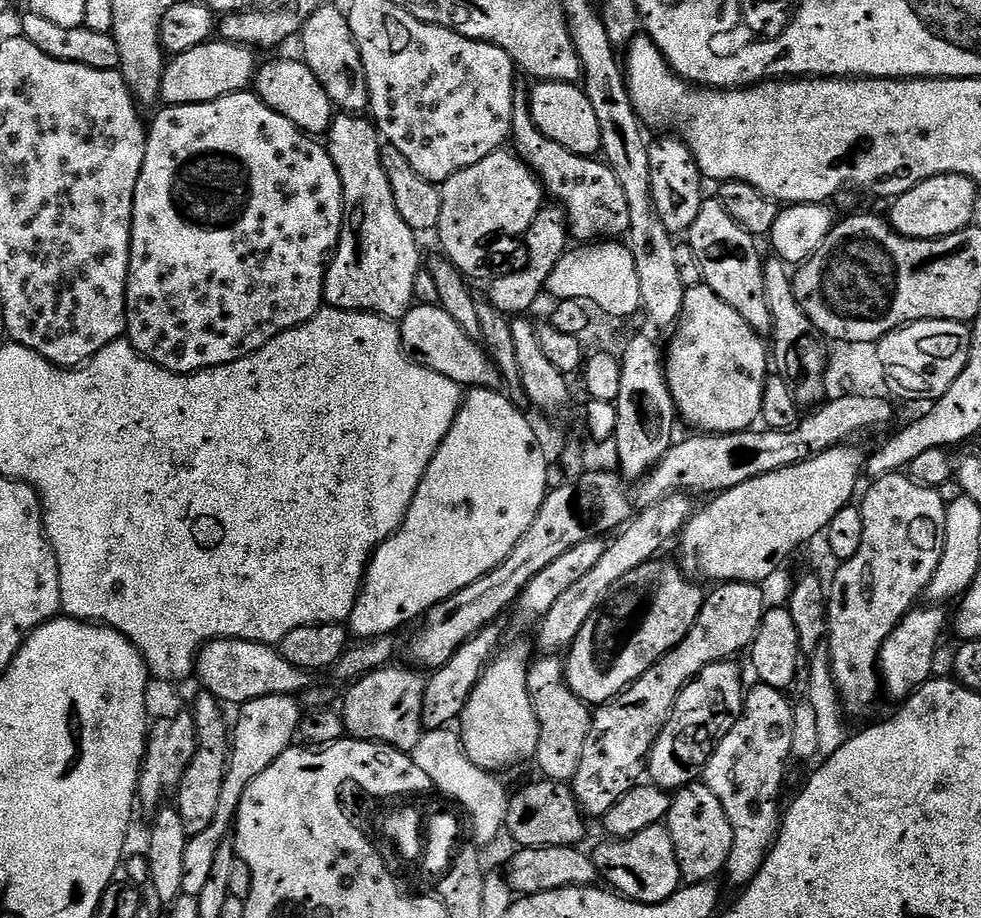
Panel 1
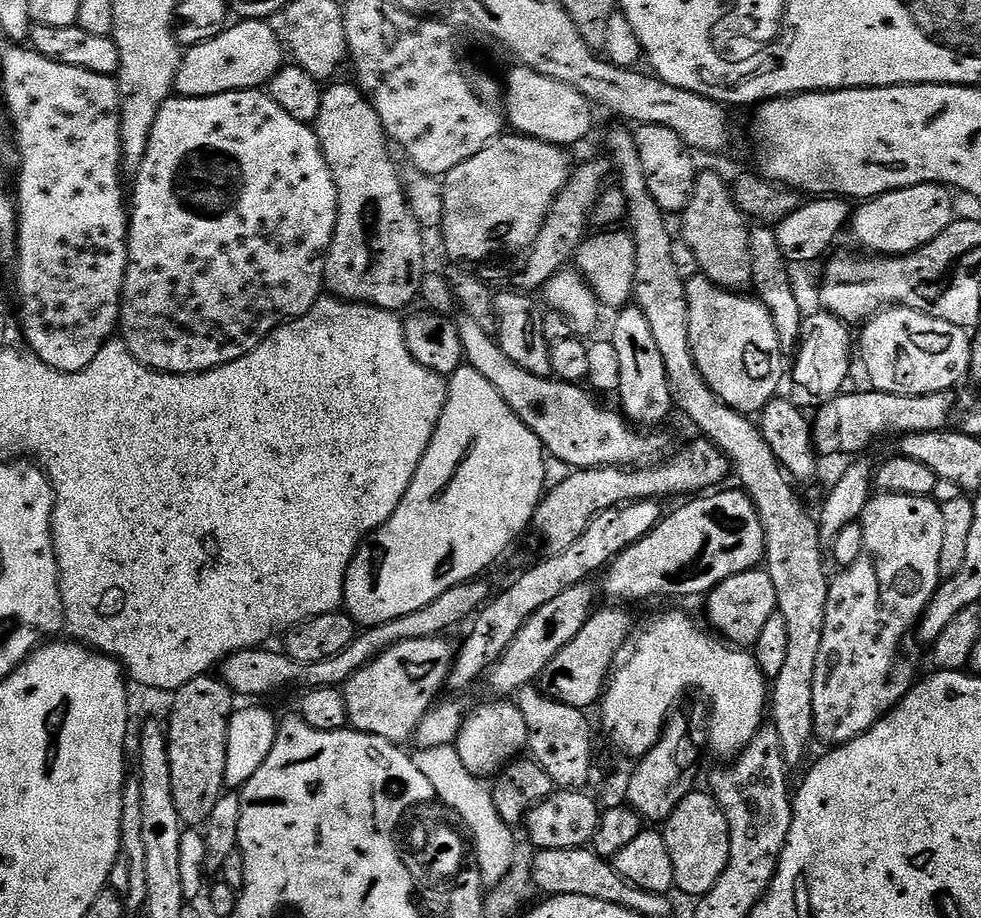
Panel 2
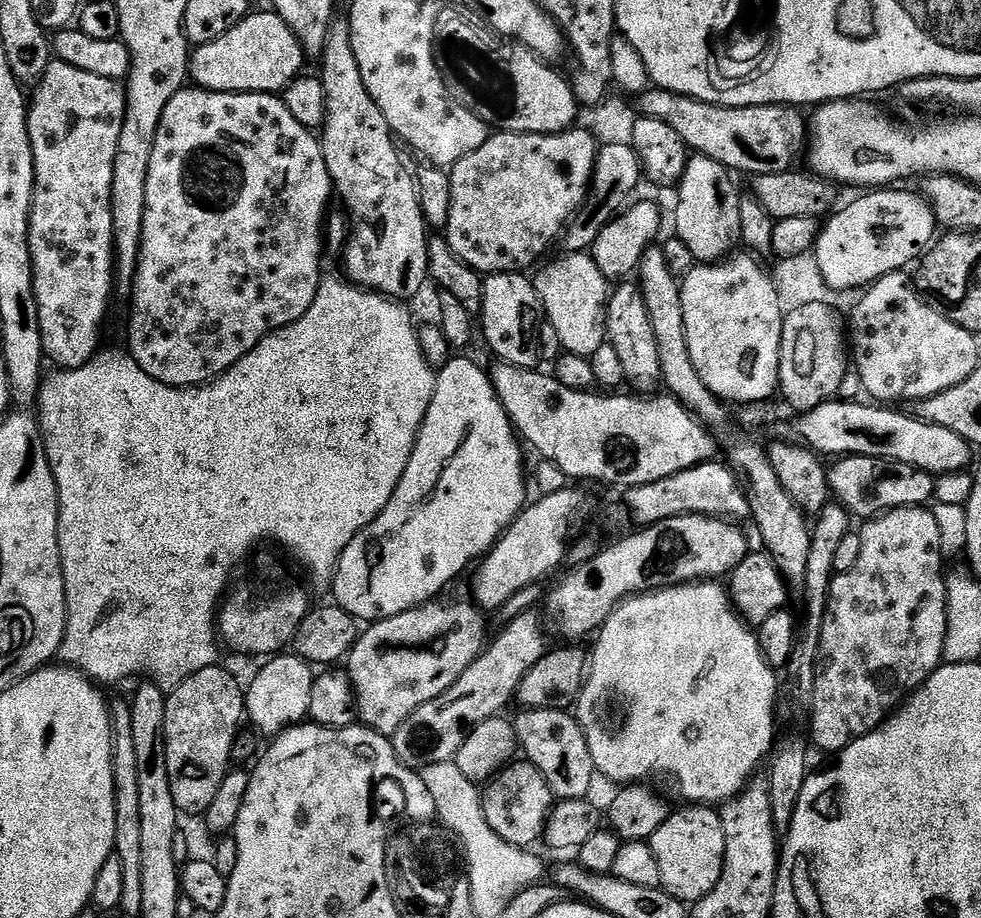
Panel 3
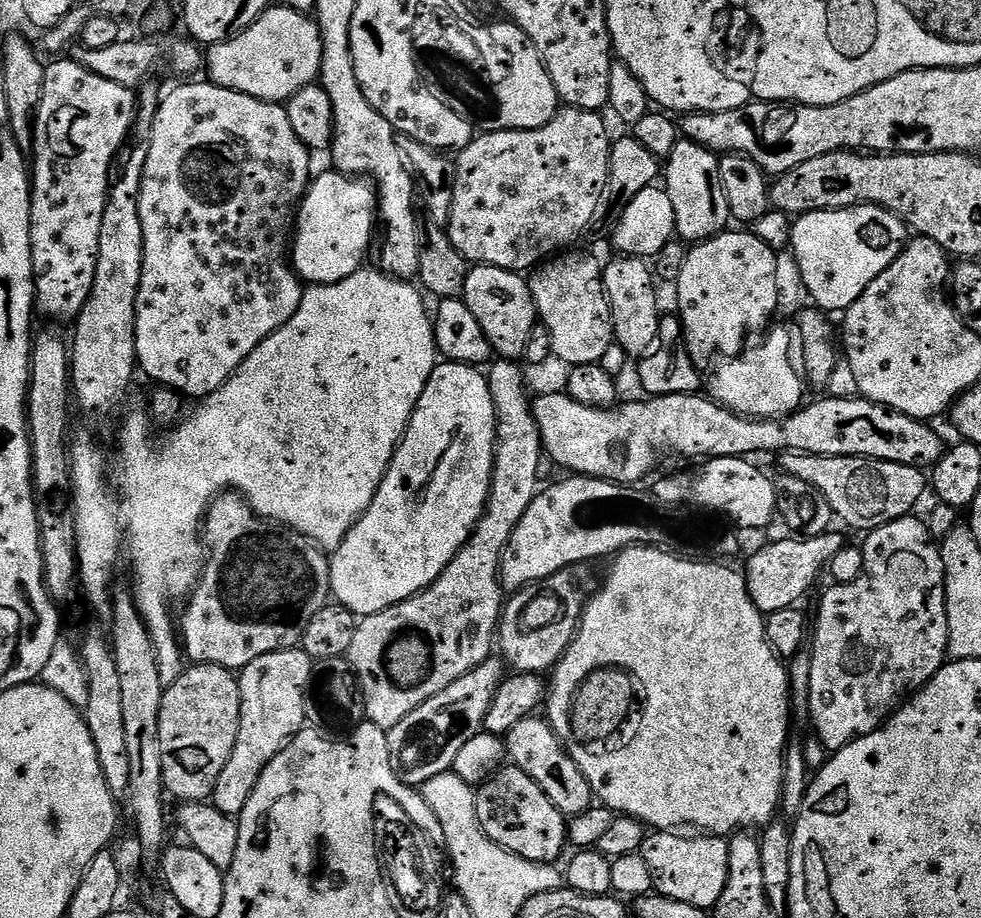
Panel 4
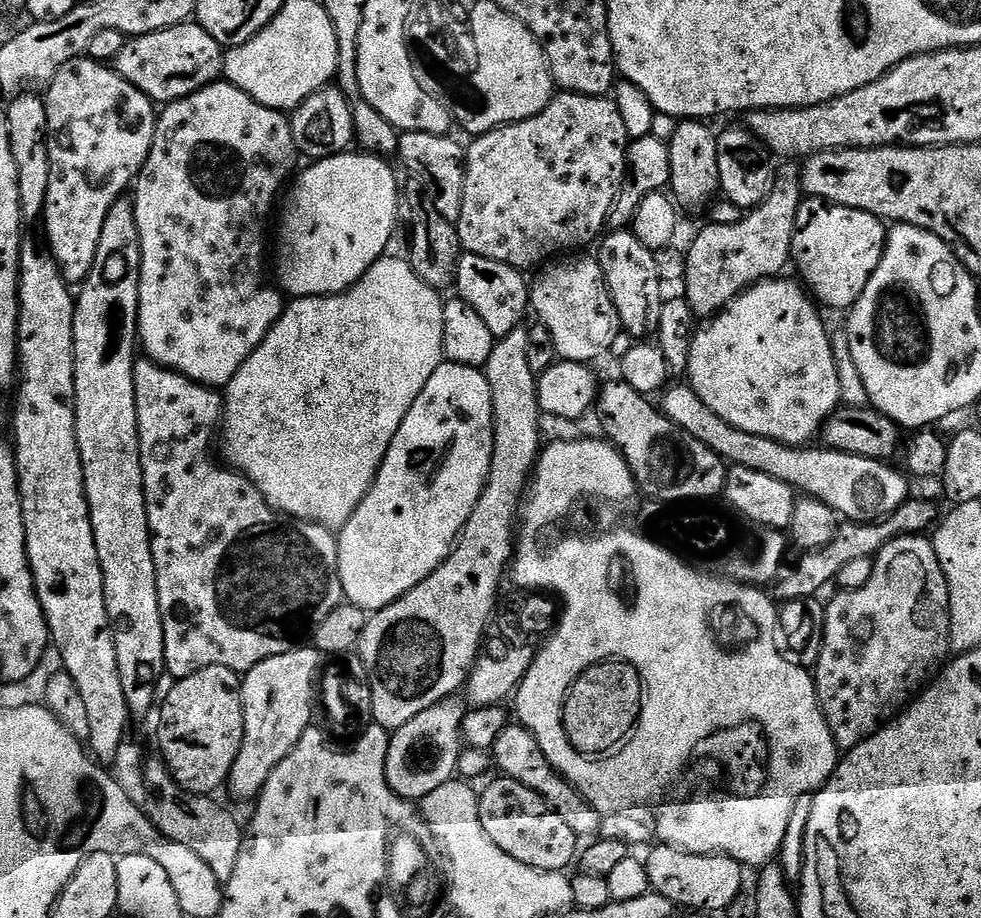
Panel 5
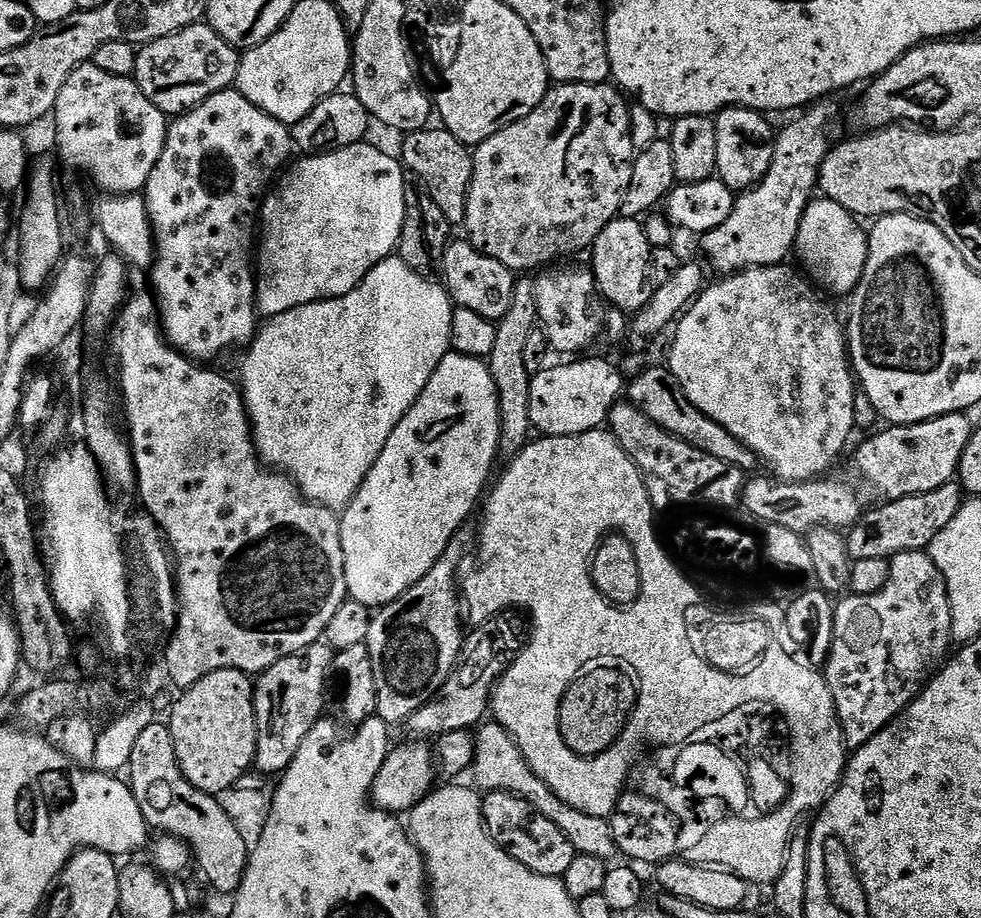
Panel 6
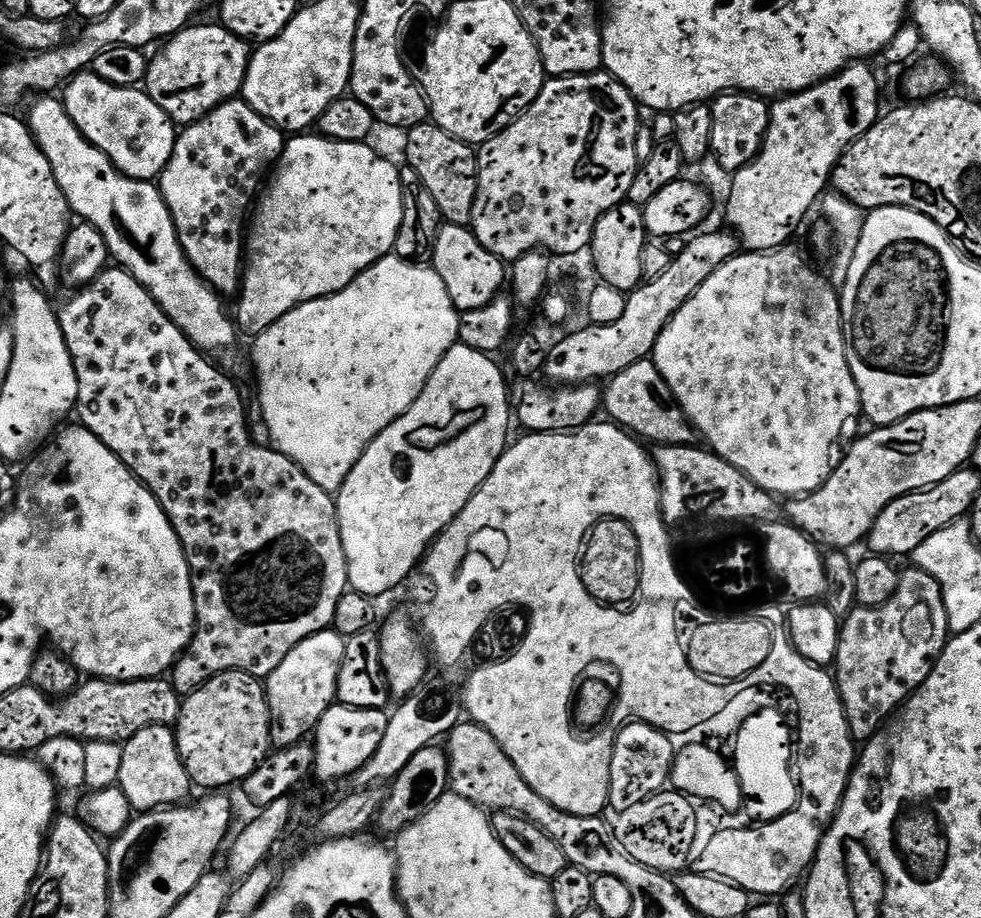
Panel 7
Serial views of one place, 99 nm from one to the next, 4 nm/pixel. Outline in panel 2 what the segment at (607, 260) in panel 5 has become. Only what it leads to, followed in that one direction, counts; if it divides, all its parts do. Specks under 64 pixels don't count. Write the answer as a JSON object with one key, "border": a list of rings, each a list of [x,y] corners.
{"border":[[[625,306],[615,313],[616,321],[612,324],[610,339],[614,350],[618,350],[618,359],[622,365],[622,382],[618,399],[623,415],[633,425],[645,424],[645,429],[652,430],[668,415],[673,415],[674,405],[670,398],[670,386],[666,382],[666,365],[662,362],[662,353],[650,330],[650,322],[646,322],[646,314],[635,306]]]}

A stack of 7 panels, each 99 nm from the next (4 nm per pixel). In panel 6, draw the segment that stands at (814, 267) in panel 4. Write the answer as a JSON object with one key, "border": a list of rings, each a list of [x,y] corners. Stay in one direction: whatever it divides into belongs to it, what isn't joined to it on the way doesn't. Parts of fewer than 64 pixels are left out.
{"border":[[[823,198],[812,199],[802,214],[796,235],[795,255],[800,255],[805,268],[803,271],[821,289],[829,288],[833,297],[844,298],[851,294],[862,278],[862,270],[866,270],[868,232],[860,224],[863,223],[851,212],[838,206],[838,202]]]}

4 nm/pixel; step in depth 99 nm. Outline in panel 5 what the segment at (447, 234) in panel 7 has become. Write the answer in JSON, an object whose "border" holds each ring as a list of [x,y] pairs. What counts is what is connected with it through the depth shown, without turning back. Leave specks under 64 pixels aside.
{"border":[[[461,255],[456,267],[456,283],[454,285],[459,299],[465,300],[474,310],[478,310],[478,318],[486,322],[493,338],[510,334],[515,328],[525,323],[524,315],[530,312],[529,281],[524,281],[525,273],[518,268],[511,268],[502,262],[494,262],[481,256]]]}

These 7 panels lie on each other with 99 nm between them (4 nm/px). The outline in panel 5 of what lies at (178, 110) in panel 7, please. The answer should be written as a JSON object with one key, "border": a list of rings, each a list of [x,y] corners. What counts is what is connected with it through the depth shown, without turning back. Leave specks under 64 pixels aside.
{"border":[[[195,22],[179,24],[154,34],[134,36],[122,46],[122,54],[114,61],[116,72],[130,86],[142,90],[157,105],[167,106],[186,98],[208,84],[215,84],[224,71],[225,49],[220,47],[202,26]]]}

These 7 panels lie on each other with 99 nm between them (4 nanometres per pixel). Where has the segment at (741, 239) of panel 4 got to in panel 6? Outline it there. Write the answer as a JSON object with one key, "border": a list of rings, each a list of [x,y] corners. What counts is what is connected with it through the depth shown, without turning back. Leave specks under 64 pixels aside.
{"border":[[[817,102],[793,115],[784,129],[775,133],[775,144],[773,146],[773,162],[770,163],[769,172],[762,178],[757,186],[743,191],[736,196],[736,205],[731,211],[730,218],[710,230],[702,236],[700,248],[704,251],[703,259],[721,277],[732,275],[733,272],[745,272],[747,268],[761,268],[771,264],[784,264],[787,256],[793,255],[796,247],[796,235],[798,226],[802,222],[802,214],[808,203],[814,199],[814,193],[818,188],[820,178],[820,167],[826,158],[832,136],[832,123],[836,120],[840,108],[832,102]]]}

